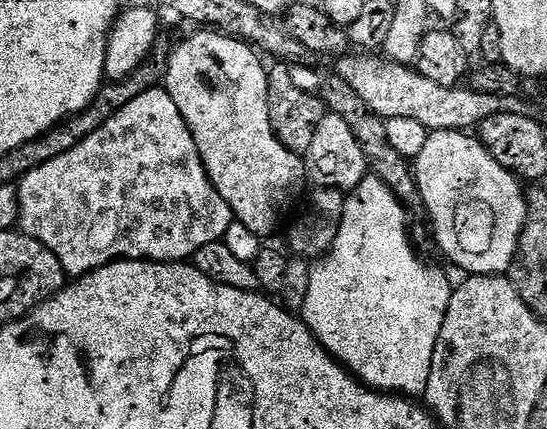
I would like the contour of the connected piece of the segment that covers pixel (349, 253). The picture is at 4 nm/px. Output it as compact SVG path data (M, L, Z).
M367 178L360 187L350 191L332 248L324 259L312 265L306 302L299 316L313 333L314 340L362 384L379 392L417 398L427 390L431 378L431 362L454 285L449 284L443 269L432 268L417 257L405 233L405 211L406 205L397 193L379 179Z

